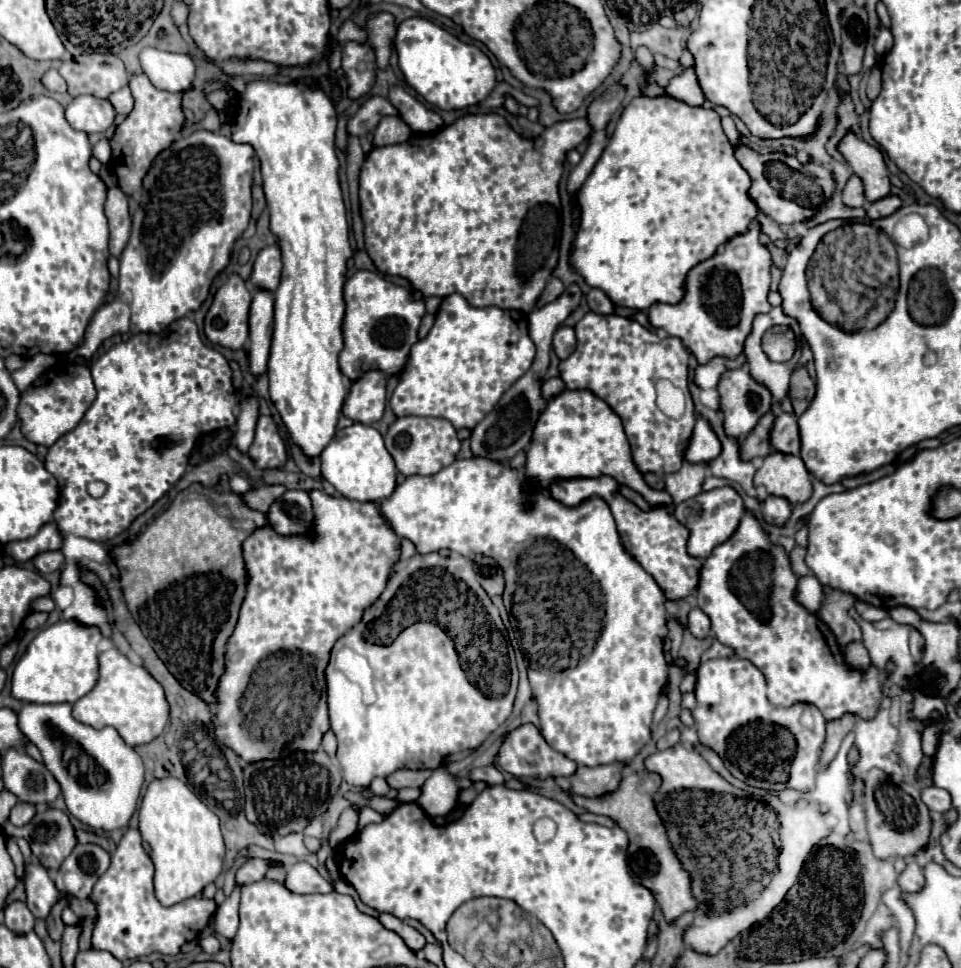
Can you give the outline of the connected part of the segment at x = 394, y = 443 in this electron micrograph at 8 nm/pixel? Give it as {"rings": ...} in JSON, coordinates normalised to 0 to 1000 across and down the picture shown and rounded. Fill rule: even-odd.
{"rings":[[[419,430],[413,432],[403,448],[401,448],[401,461],[405,469],[409,471],[413,486],[421,492],[430,490],[455,490],[459,483],[473,477],[473,471],[478,467],[478,452],[473,442],[463,432],[436,432],[436,430]]]}

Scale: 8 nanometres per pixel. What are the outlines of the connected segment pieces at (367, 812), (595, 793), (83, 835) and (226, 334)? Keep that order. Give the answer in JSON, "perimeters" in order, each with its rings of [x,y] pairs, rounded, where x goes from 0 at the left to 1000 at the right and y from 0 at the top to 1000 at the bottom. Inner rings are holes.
{"perimeters":[[[[380,833],[380,835],[376,837],[376,841],[374,841],[374,855],[380,855],[382,851],[396,849],[396,847],[399,847],[399,843],[396,843],[394,839],[390,839],[390,837],[386,837],[384,833]]],[[[632,789],[632,791],[602,791],[600,798],[592,804],[580,804],[580,810],[592,818],[602,820],[611,824],[625,824],[630,820],[636,820],[644,814],[644,808],[648,804],[649,790]]],[[[80,857],[80,868],[82,868],[84,872],[93,872],[93,870],[97,870],[97,872],[105,872],[105,874],[111,874],[113,878],[118,878],[118,872],[116,872],[111,866],[107,866],[107,864],[101,864],[101,862],[97,862],[97,860]]],[[[240,283],[224,302],[222,314],[213,326],[215,351],[240,362],[253,360],[259,347],[259,316],[261,304],[255,295],[255,289],[247,283]]]]}

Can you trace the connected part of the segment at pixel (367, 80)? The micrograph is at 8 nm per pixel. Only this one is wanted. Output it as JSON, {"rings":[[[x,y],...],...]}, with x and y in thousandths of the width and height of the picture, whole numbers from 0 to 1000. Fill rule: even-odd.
{"rings":[[[361,43],[355,52],[357,74],[361,81],[361,99],[365,103],[374,103],[390,87],[390,58],[382,45]]]}

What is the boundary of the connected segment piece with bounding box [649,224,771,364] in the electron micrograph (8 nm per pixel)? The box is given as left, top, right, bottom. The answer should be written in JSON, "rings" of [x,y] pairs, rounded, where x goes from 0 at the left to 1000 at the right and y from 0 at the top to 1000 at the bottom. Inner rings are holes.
{"rings":[[[784,231],[775,244],[765,244],[744,264],[725,273],[715,285],[713,308],[707,314],[680,314],[675,318],[675,333],[682,339],[690,339],[696,347],[709,349],[727,376],[736,376],[744,368],[767,370],[773,364],[784,329],[802,320],[798,312],[802,262],[790,252],[790,242],[792,233]]]}

